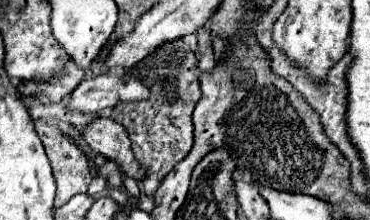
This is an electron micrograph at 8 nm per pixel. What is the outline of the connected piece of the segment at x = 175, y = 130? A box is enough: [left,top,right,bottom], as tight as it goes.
[110,38,202,194]

